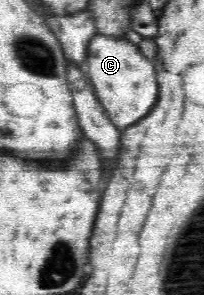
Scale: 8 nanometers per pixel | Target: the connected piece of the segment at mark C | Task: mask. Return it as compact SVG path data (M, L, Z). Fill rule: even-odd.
M95 33L88 45L84 68L97 100L115 127L124 130L152 111L159 101L159 85L153 60L126 38L100 37Z

